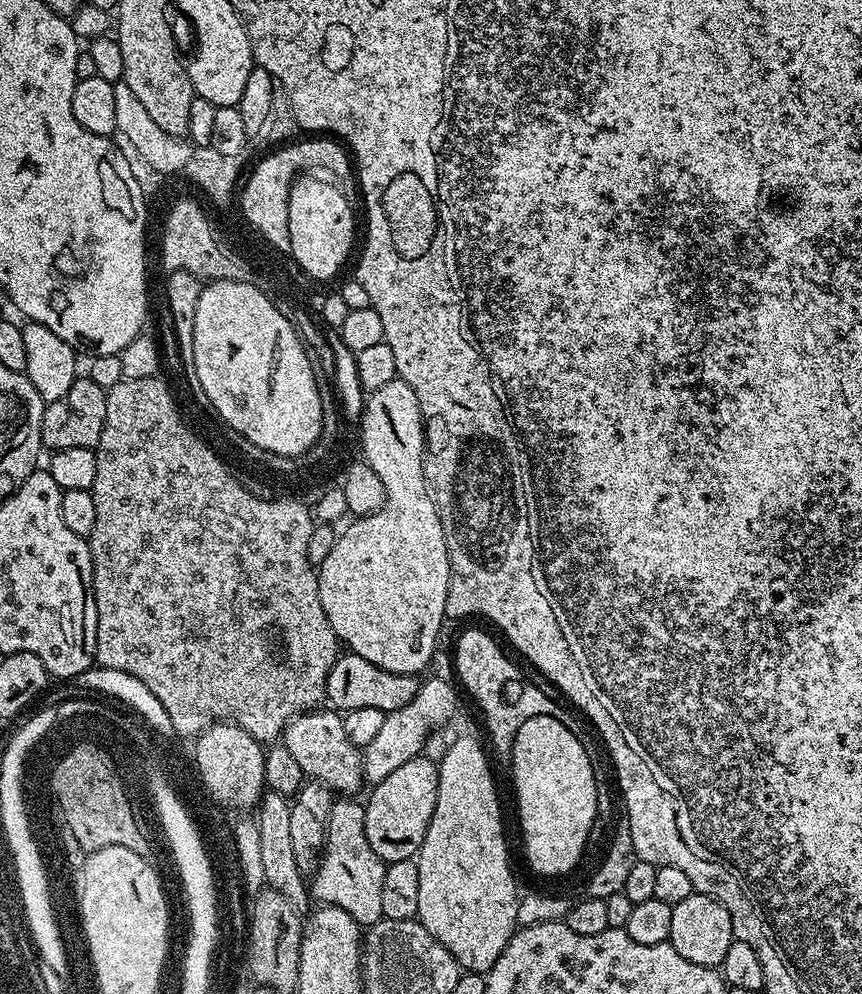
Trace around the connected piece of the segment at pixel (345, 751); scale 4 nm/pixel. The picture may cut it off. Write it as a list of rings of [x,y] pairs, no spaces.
[[[319,708],[296,716],[284,728],[282,746],[286,748],[304,772],[333,792],[352,796],[365,785],[363,753],[346,737],[343,717],[333,709]]]

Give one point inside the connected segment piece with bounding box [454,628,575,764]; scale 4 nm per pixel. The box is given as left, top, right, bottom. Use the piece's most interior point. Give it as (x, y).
(507, 699)

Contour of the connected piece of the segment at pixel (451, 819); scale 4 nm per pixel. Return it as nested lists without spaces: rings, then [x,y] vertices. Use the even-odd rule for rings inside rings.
[[[464,736],[461,740],[456,740],[448,748],[444,760],[439,761],[440,781],[438,782],[438,802],[434,810],[434,818],[430,822],[430,826],[426,830],[426,838],[422,842],[418,853],[416,865],[418,866],[418,910],[416,911],[420,925],[433,936],[438,942],[442,942],[442,946],[446,946],[446,950],[450,950],[450,954],[460,963],[464,972],[478,972],[486,974],[494,966],[494,962],[498,962],[498,958],[502,954],[502,950],[506,950],[506,946],[510,942],[510,938],[517,930],[518,918],[518,902],[520,896],[516,892],[516,880],[512,877],[512,868],[508,865],[508,844],[504,841],[504,824],[500,821],[500,800],[496,797],[496,784],[492,781],[492,768],[488,765],[489,753],[480,749],[480,744],[470,737]]]

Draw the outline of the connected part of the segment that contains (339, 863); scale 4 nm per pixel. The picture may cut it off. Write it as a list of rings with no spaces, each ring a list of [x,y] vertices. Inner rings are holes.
[[[340,798],[335,801],[328,819],[328,833],[320,865],[310,876],[310,896],[321,905],[341,908],[360,926],[371,926],[384,919],[382,914],[382,878],[384,861],[370,850],[366,842],[364,806],[356,798]]]

